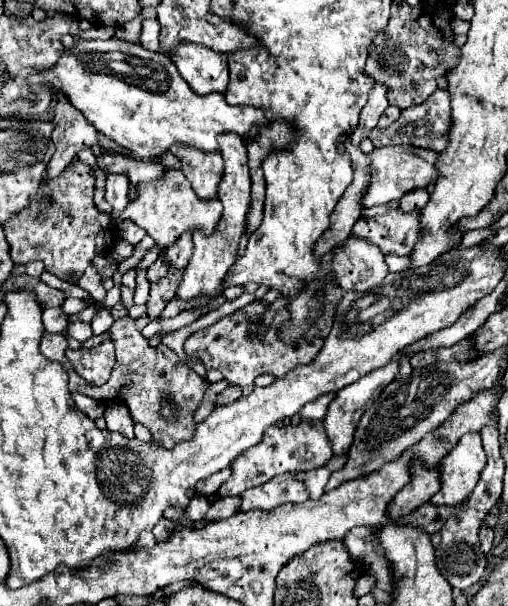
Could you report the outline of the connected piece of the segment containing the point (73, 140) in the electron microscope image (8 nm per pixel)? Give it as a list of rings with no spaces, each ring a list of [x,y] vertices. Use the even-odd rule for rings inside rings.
[[[64,96],[58,98],[54,110],[54,126],[52,140],[56,144],[56,152],[46,168],[48,178],[58,176],[72,160],[76,160],[76,154],[82,148],[90,148],[98,142],[98,132],[94,126],[90,126],[86,118],[76,108],[72,108],[68,100],[64,100]]]

